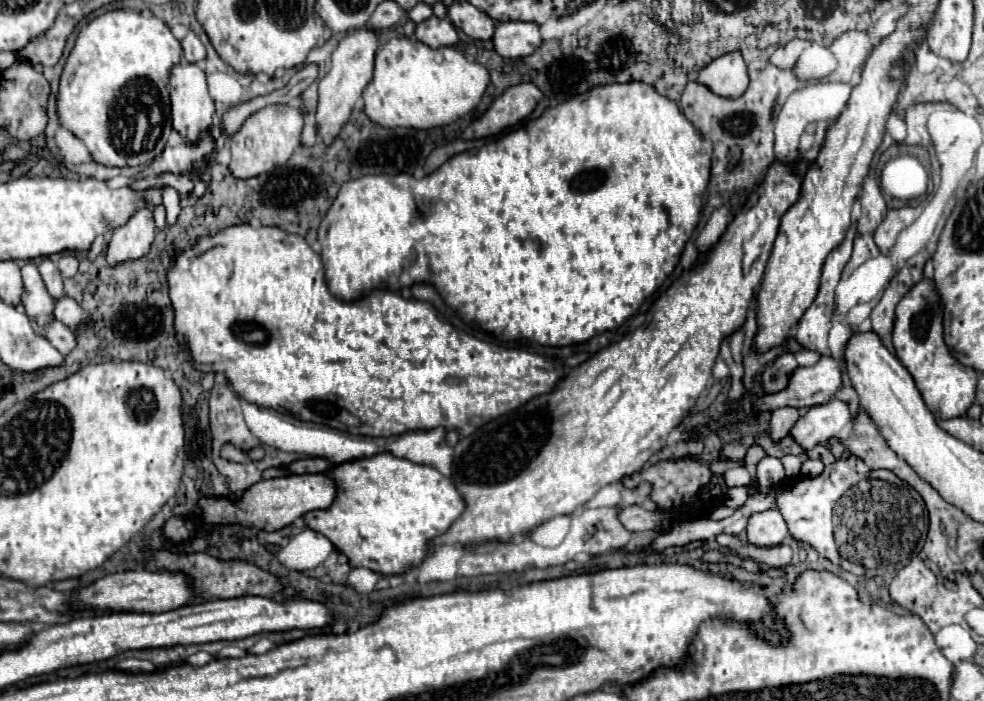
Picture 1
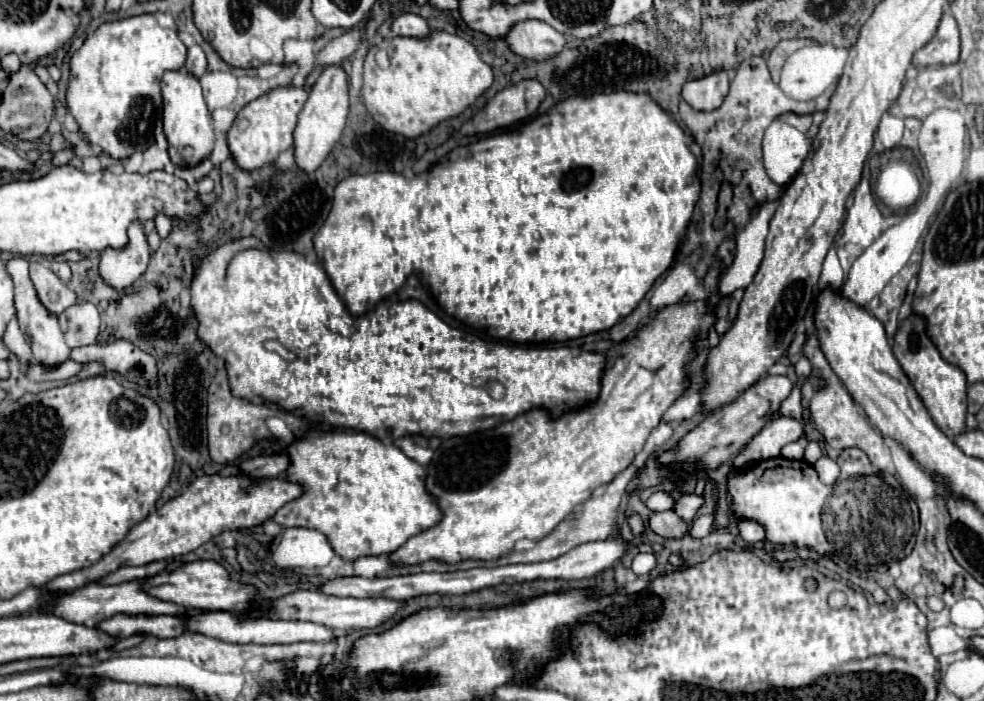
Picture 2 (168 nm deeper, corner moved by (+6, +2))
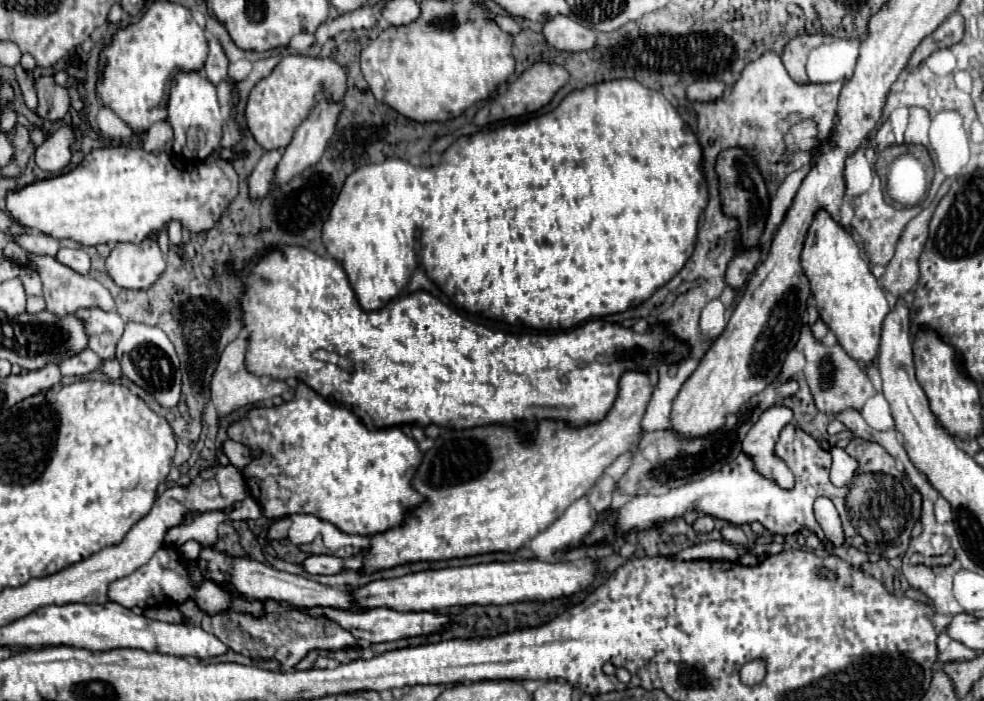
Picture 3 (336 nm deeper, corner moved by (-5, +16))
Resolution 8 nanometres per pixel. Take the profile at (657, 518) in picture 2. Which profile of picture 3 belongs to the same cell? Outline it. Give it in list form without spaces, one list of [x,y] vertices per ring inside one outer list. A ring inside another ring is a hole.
[[[699,516],[697,520],[695,520],[695,524],[693,524],[693,530],[697,532],[697,534],[709,534],[711,530],[715,528],[715,520],[711,518],[711,516]]]

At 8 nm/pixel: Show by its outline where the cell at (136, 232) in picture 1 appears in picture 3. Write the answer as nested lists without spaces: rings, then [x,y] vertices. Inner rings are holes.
[[[145,238],[141,244],[117,244],[107,258],[107,272],[117,286],[151,288],[165,272],[165,256],[155,238]]]

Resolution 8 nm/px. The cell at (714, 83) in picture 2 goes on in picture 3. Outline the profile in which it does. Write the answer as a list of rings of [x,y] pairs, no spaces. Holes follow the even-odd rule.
[[[707,80],[707,82],[693,82],[687,86],[685,96],[689,102],[713,102],[721,98],[725,92],[725,84],[717,80]]]

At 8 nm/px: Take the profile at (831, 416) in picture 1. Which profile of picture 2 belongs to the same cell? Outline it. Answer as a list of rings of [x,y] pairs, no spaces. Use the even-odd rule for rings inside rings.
[[[772,418],[772,422],[768,422],[768,426],[764,426],[762,432],[758,432],[752,442],[744,448],[744,452],[740,456],[734,458],[734,468],[742,468],[742,464],[746,460],[768,460],[774,456],[780,456],[780,450],[790,444],[796,442],[804,436],[806,428],[804,422],[794,420],[794,418]]]

